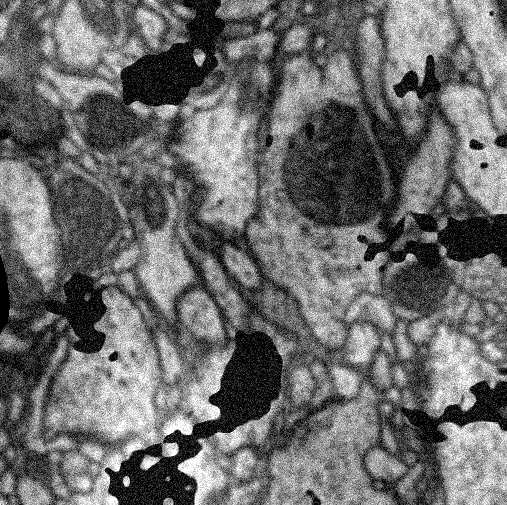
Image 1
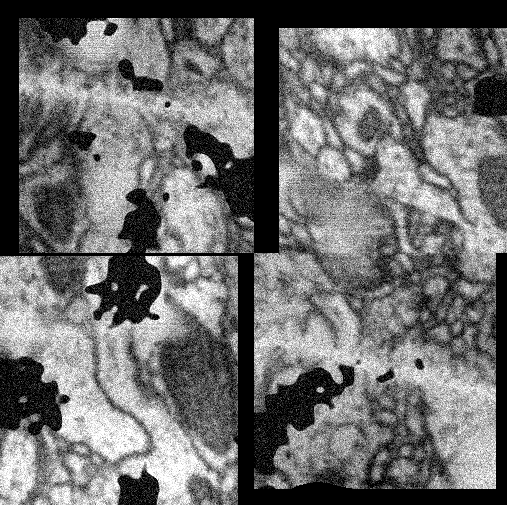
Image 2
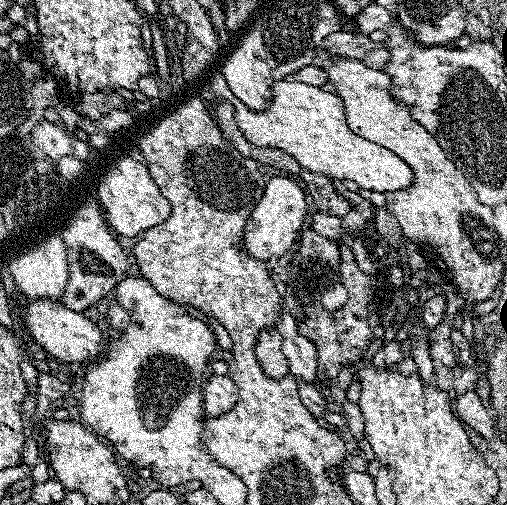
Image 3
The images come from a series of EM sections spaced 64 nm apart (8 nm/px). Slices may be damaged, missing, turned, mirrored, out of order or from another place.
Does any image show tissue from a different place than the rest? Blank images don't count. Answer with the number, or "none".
none

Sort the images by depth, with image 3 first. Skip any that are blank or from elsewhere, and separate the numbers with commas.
3, 2, 1

